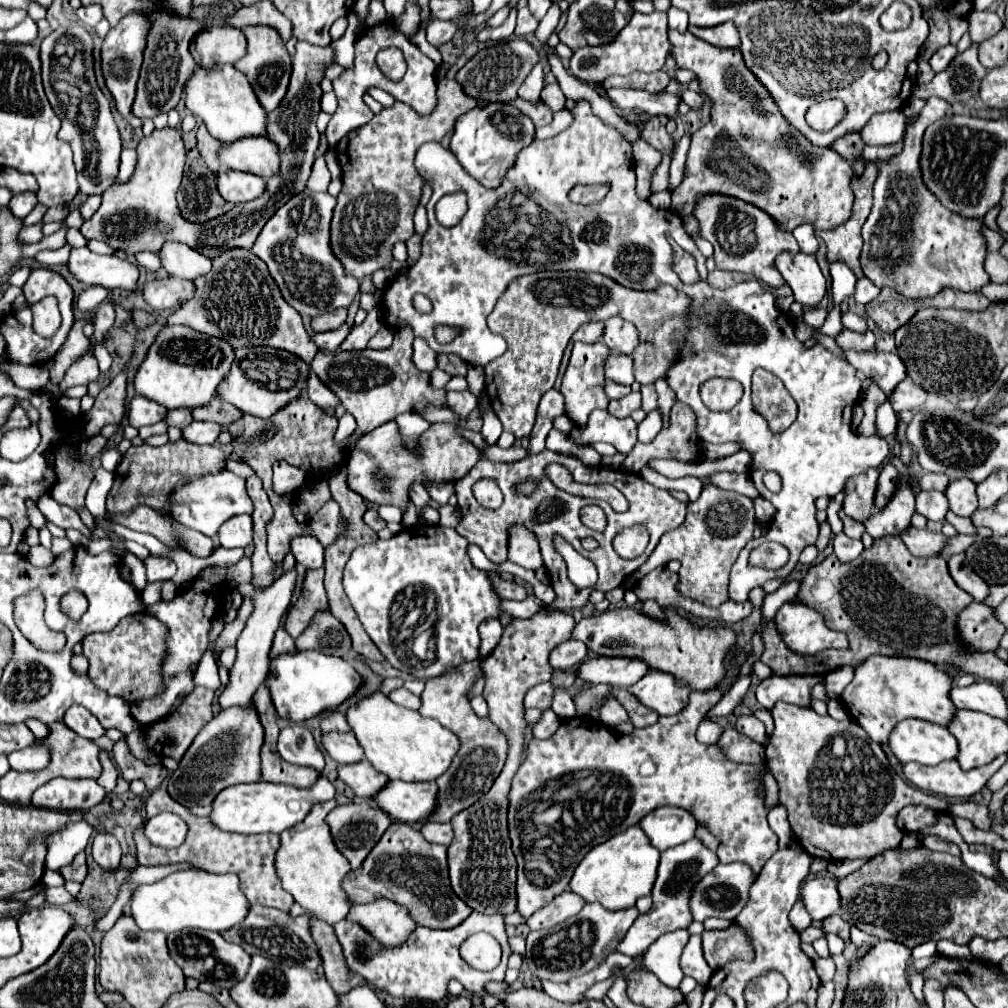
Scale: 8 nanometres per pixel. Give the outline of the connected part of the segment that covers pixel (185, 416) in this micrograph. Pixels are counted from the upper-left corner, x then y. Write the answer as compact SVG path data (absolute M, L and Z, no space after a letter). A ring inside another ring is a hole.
M177 408L168 411L168 417L166 417L166 424L168 427L178 427L180 431L184 428L184 425L188 425L192 421L192 417L190 417L190 411L188 408ZM180 413L182 413L182 417L180 417Z

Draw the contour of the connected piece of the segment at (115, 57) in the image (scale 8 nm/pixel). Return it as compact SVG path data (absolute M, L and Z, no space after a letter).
M136 11L136 13L128 13L124 19L120 19L120 23L116 27L112 27L110 33L104 37L102 73L106 79L106 87L110 89L114 101L116 101L116 109L120 111L122 117L130 117L130 107L134 103L136 81L138 81L140 65L142 65L142 51L144 51L144 43L148 39L148 27L152 27L152 19L148 19L148 15L144 11Z

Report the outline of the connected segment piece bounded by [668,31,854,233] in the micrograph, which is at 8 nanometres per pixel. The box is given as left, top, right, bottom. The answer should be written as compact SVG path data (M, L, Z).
M690 31L668 35L678 67L696 73L712 109L710 123L692 135L684 179L671 193L671 211L680 217L691 216L700 195L724 193L760 207L788 233L804 223L820 231L846 223L854 203L850 163L834 149L812 145L794 127L788 127L764 85L744 67L740 49L708 45Z

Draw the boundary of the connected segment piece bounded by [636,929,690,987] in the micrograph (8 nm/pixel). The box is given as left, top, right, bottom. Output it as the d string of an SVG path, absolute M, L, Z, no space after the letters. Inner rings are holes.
M686 929L662 935L644 953L644 959L636 967L636 971L650 971L664 985L678 987L682 977L684 977L682 967L680 967L680 955L682 955L682 951L684 951L684 947L688 943L688 937L690 937L690 933Z

